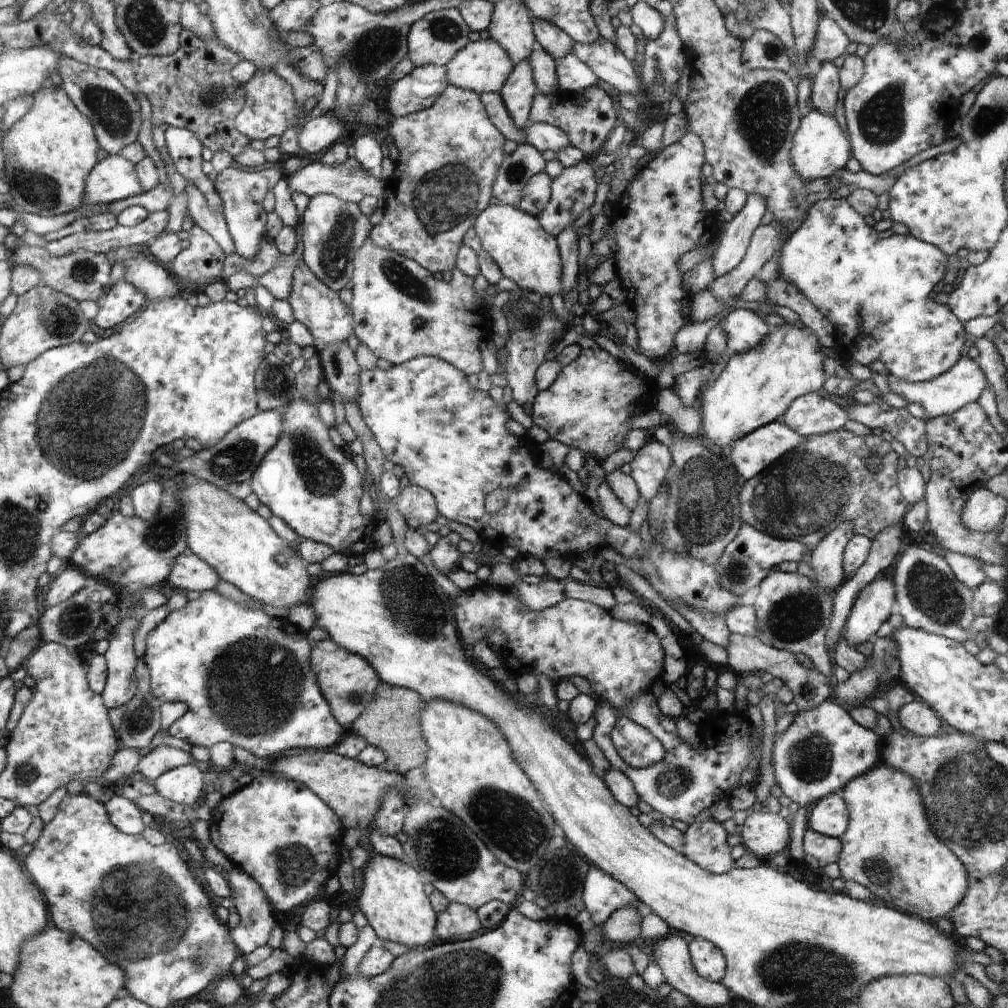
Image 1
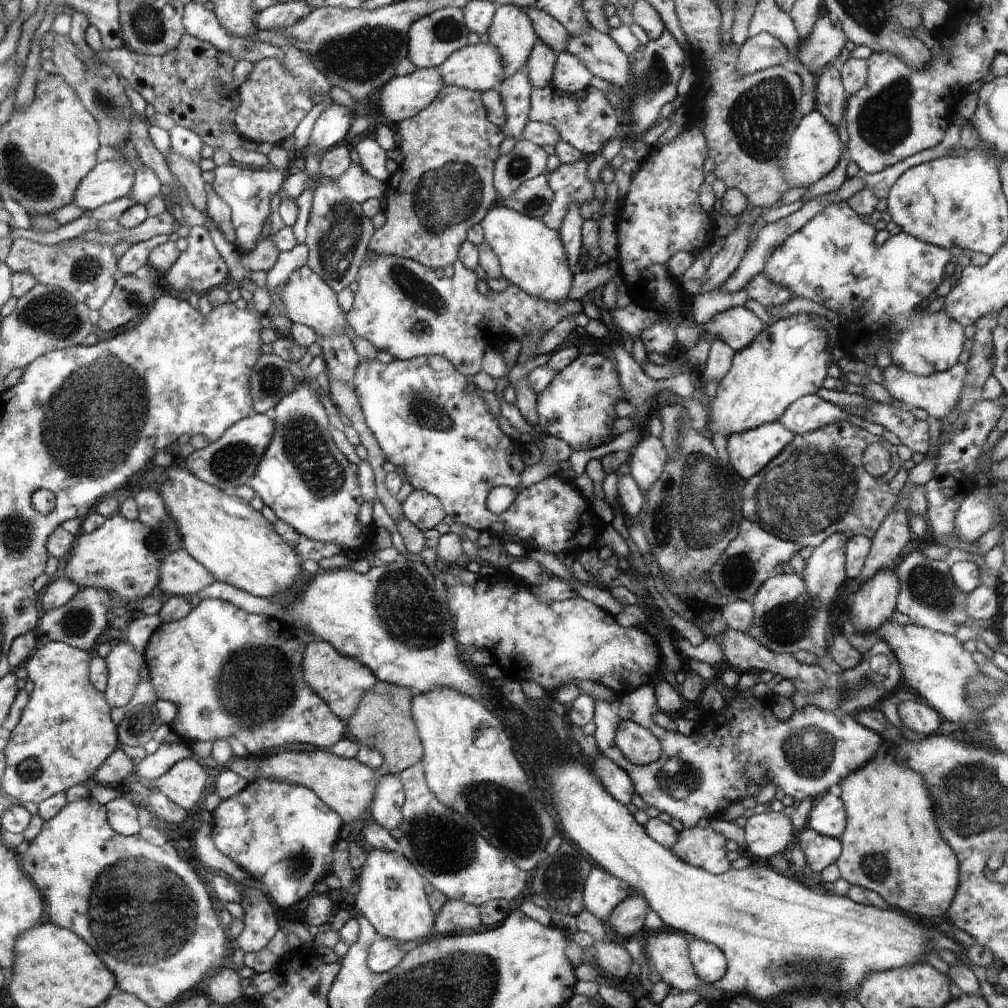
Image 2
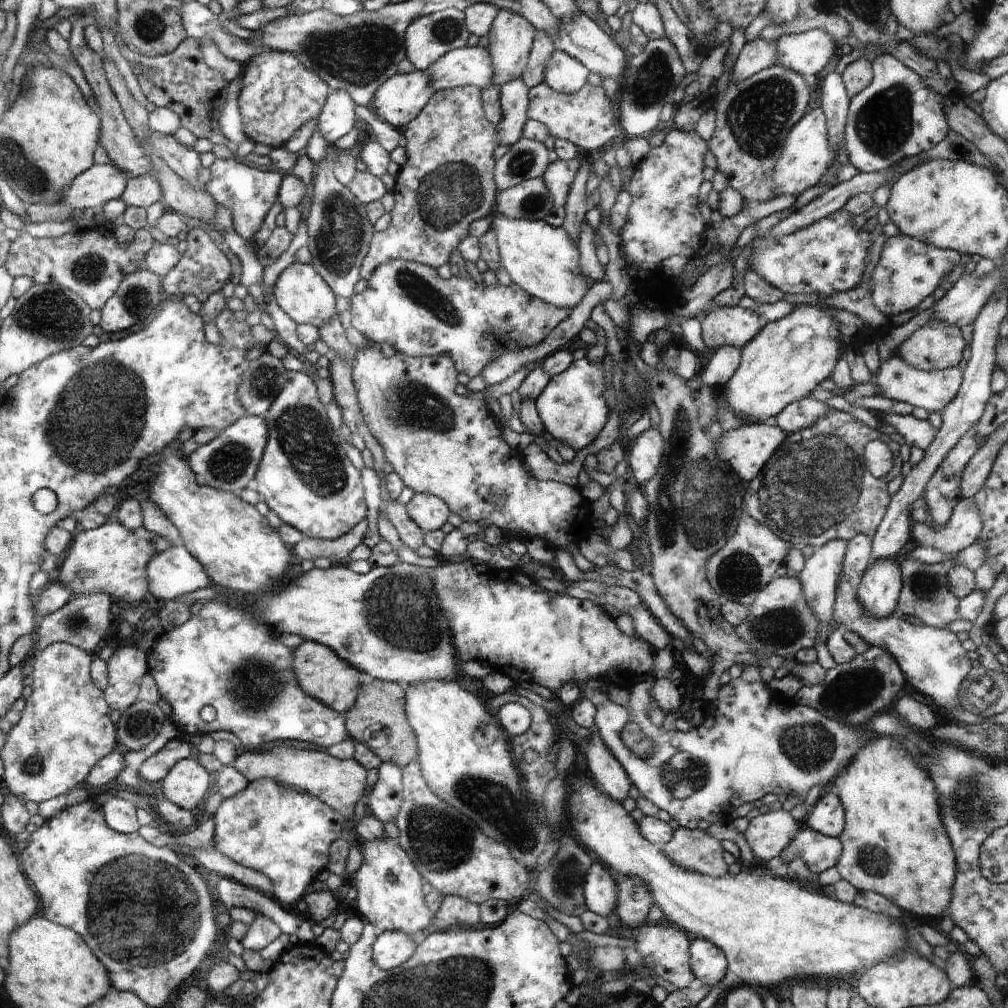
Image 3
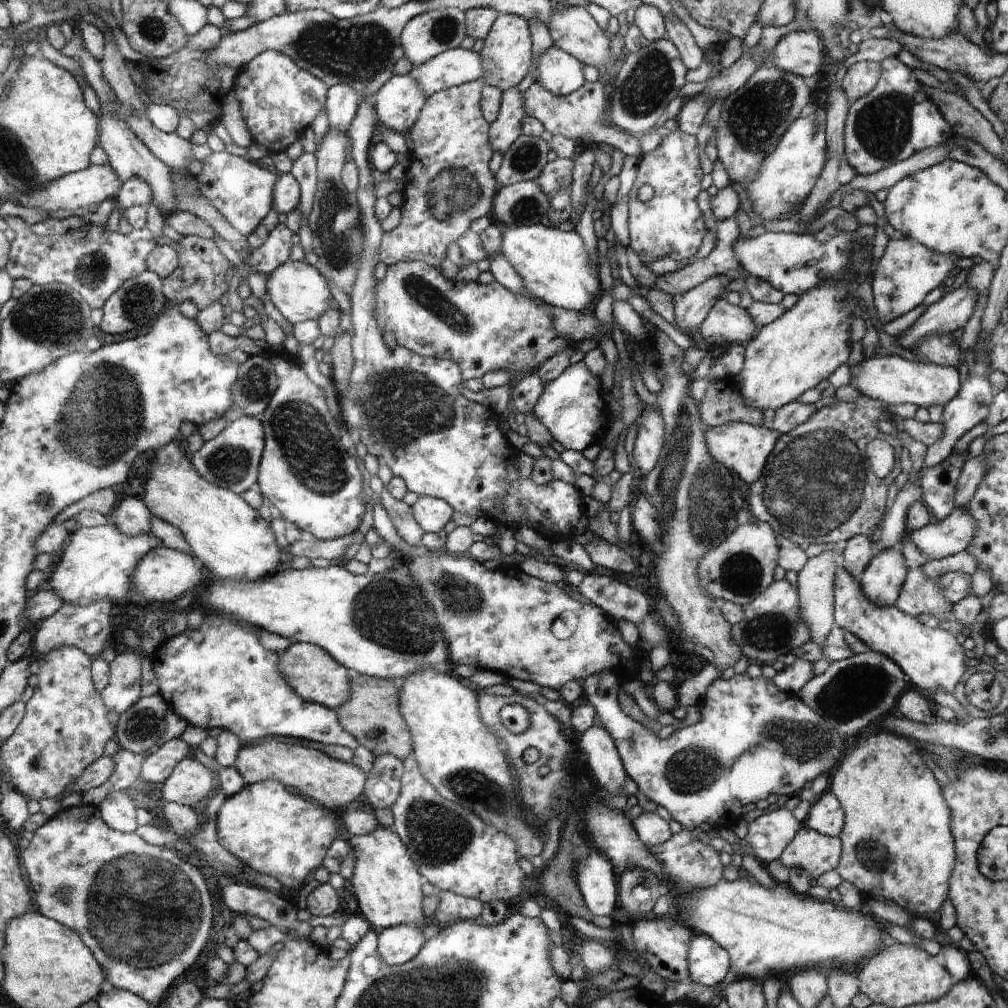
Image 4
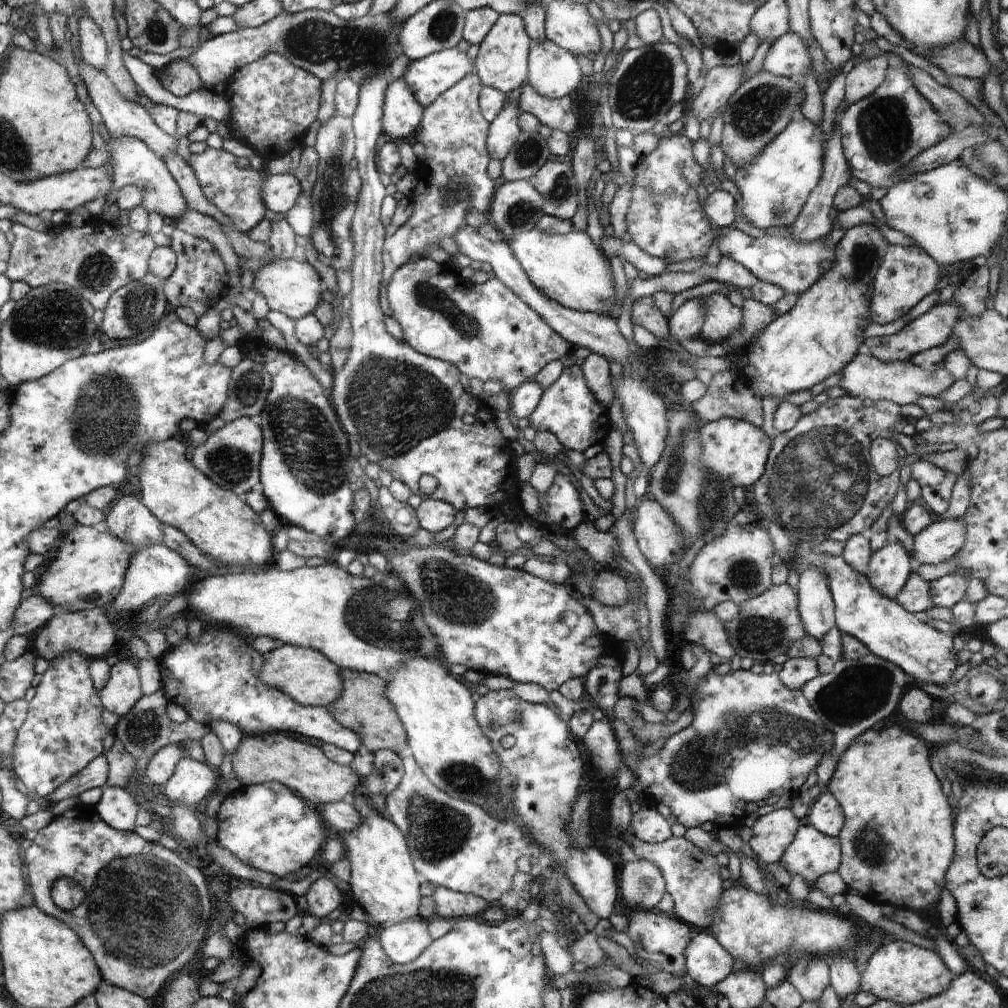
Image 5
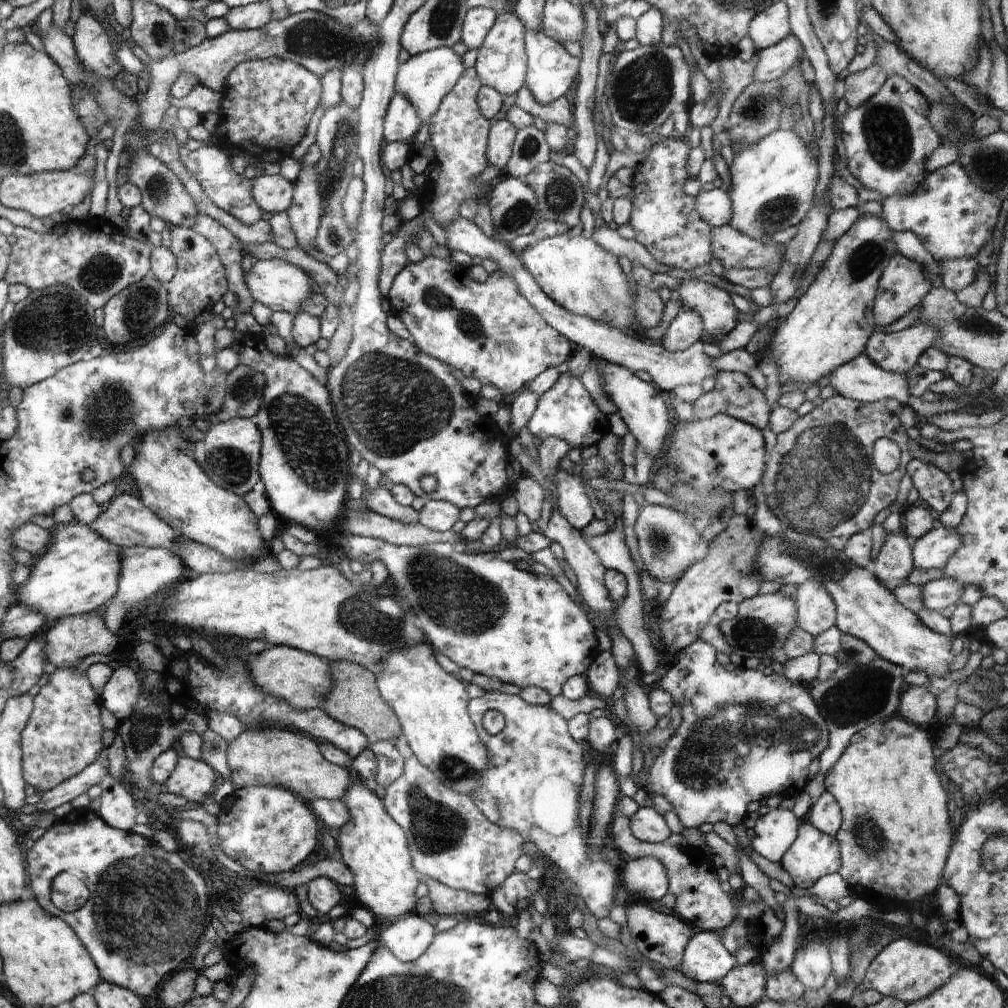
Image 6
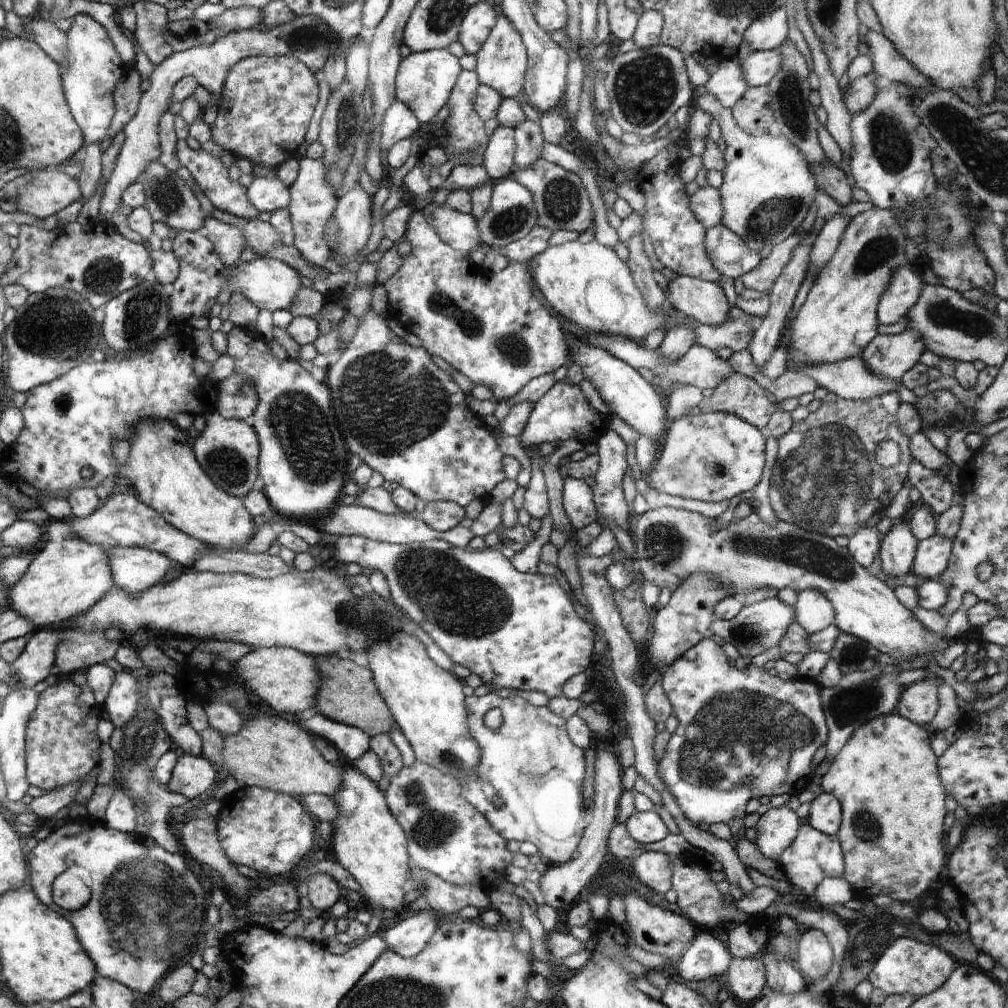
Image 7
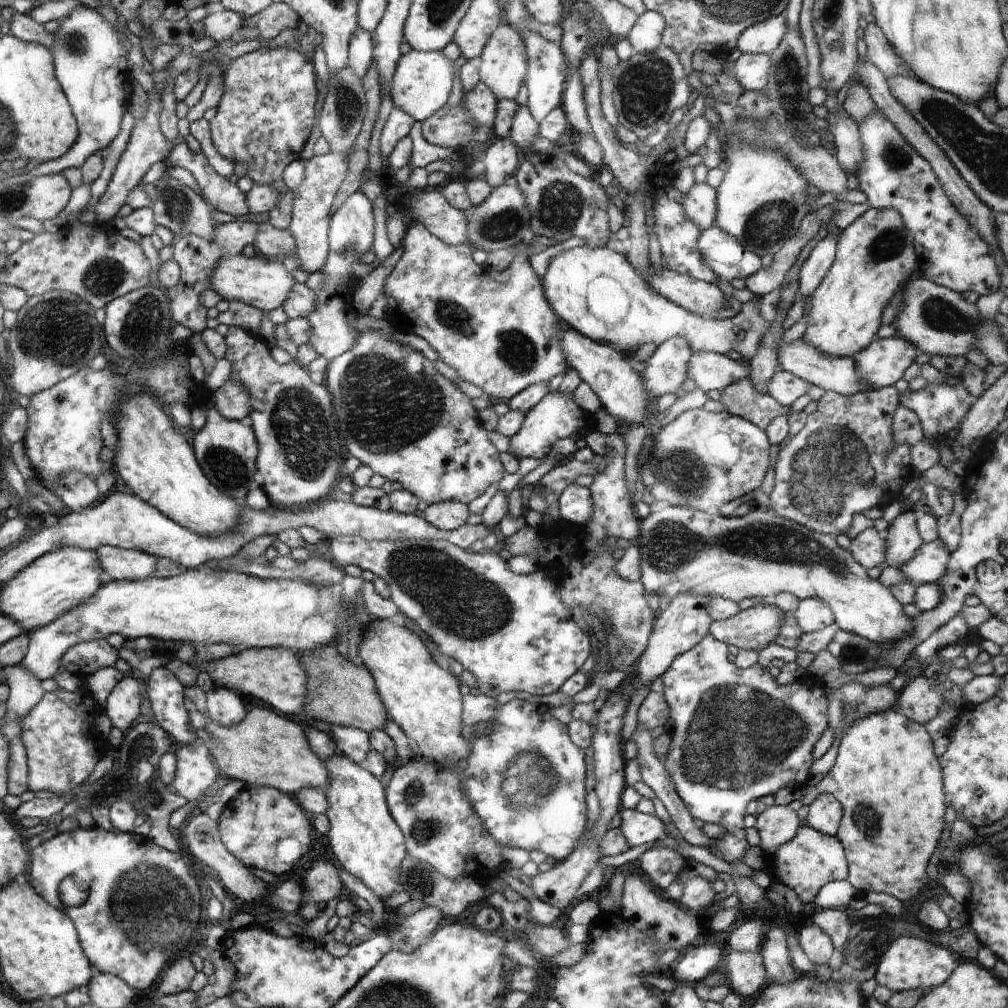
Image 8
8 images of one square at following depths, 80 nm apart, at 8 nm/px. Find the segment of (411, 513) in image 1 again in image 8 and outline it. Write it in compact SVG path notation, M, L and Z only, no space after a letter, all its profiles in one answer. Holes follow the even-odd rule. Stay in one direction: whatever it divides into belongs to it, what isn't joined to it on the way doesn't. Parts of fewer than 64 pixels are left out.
M442 501L429 504L422 516L435 527L451 531L468 520L468 505L460 501Z

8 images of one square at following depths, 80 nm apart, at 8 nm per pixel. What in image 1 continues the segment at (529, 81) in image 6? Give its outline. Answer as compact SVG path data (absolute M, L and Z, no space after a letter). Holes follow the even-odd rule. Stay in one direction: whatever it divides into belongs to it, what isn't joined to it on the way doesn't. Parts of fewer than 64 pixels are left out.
M573 52L564 56L556 64L560 90L581 94L596 85L597 77L594 72Z

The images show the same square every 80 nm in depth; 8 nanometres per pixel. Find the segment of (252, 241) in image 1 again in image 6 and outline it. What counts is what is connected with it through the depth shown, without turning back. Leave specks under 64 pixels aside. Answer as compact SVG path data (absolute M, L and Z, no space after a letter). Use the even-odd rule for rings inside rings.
M184 145L179 147L179 155L186 168L200 183L201 189L206 193L206 196L222 210L247 225L254 224L257 220L265 217L265 213L257 205L252 195L253 182L251 172L242 175L236 174L230 166L231 160L228 155L223 154L216 148L204 145L193 151L188 150L187 145Z

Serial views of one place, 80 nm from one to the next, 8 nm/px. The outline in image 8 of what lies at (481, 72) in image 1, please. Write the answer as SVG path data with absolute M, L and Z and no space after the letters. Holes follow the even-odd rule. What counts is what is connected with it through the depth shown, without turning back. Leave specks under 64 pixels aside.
M412 49L401 60L393 74L392 85L389 86L390 96L394 107L398 107L420 122L425 121L432 114L441 109L454 86L454 63L448 62L440 51L417 51Z

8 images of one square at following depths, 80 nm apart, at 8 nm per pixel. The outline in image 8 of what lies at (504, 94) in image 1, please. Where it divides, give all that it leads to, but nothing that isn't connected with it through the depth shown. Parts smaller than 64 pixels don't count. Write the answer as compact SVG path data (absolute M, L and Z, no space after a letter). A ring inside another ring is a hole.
M510 136L496 138L483 152L484 174L491 188L496 188L513 181L520 167L516 143Z

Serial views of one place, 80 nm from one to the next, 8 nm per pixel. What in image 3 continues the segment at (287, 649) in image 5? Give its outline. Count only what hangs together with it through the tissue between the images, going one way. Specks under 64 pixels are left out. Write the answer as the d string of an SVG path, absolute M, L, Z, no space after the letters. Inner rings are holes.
M305 641L294 649L292 668L300 682L300 687L306 694L310 694L312 698L320 700L326 706L342 714L356 704L360 688L368 680L362 670L358 670L350 662L339 658L332 648L313 641Z

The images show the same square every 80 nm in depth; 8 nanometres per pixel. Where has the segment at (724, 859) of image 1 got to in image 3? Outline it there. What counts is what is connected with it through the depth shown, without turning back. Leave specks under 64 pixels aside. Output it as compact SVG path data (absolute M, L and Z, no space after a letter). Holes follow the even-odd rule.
M680 827L662 849L678 868L712 877L722 877L728 873L729 865L723 856L724 846L706 831Z

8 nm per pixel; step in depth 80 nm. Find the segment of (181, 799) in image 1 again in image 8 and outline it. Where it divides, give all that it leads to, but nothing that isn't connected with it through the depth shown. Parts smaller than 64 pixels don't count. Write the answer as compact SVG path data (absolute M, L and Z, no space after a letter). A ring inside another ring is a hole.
M198 736L187 745L174 748L177 767L170 788L188 801L200 798L218 778L206 743Z

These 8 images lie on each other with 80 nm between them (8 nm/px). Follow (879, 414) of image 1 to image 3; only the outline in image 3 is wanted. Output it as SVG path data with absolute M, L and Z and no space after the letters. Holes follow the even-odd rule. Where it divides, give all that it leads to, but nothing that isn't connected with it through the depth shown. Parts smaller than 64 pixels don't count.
M886 414L884 423L893 426L910 448L917 447L923 451L930 446L937 434L937 429L926 420L918 420L912 414Z

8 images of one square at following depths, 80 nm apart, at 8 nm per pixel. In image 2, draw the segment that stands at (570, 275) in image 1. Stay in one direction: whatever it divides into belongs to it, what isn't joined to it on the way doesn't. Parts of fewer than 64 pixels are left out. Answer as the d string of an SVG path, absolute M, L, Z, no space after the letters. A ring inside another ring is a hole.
M573 203L568 208L567 216L564 218L559 231L561 242L565 244L565 250L569 256L569 264L573 271L577 271L579 257L584 248L581 234L584 221L585 219L582 218L581 214L581 206Z

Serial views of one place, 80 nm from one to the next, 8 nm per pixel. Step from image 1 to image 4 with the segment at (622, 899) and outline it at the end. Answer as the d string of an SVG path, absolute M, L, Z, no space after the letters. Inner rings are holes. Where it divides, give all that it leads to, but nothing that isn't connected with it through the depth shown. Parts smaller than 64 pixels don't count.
M595 849L578 866L578 887L592 915L610 918L616 908L616 880L610 862Z

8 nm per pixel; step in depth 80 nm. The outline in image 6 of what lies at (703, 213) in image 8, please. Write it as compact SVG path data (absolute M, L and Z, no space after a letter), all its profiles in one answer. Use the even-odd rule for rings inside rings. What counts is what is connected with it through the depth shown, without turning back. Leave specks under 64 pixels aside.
M724 187L701 190L697 196L697 210L710 226L728 225L731 202Z

